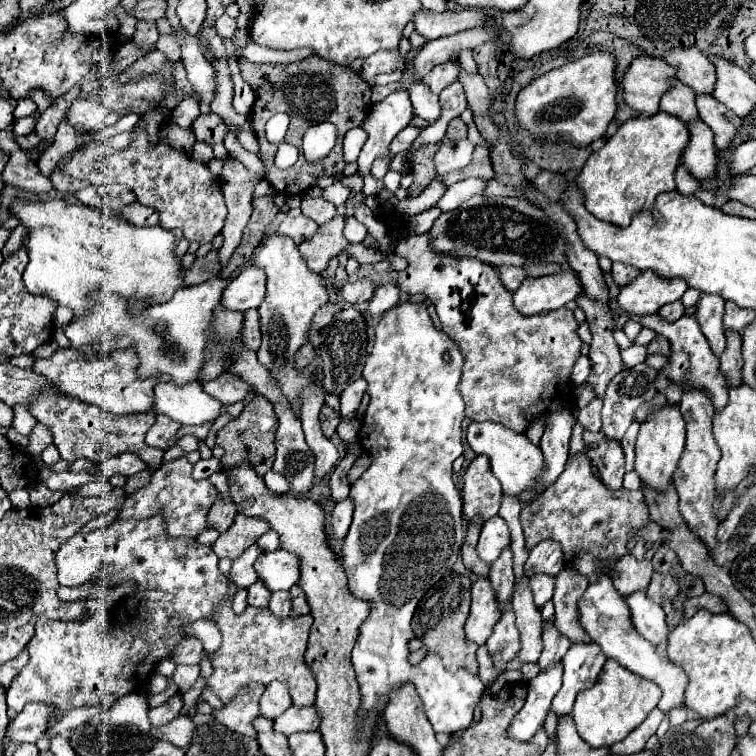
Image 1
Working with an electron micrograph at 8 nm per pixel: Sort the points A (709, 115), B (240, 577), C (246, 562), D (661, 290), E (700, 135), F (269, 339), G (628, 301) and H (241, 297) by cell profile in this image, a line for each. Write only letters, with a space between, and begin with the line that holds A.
A
B C
D G
E
F
H

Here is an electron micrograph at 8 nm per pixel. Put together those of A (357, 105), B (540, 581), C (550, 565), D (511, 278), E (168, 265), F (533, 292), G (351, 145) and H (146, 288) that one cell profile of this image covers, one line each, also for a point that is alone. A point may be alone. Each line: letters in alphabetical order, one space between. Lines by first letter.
A
B
C
D
E H
F
G

